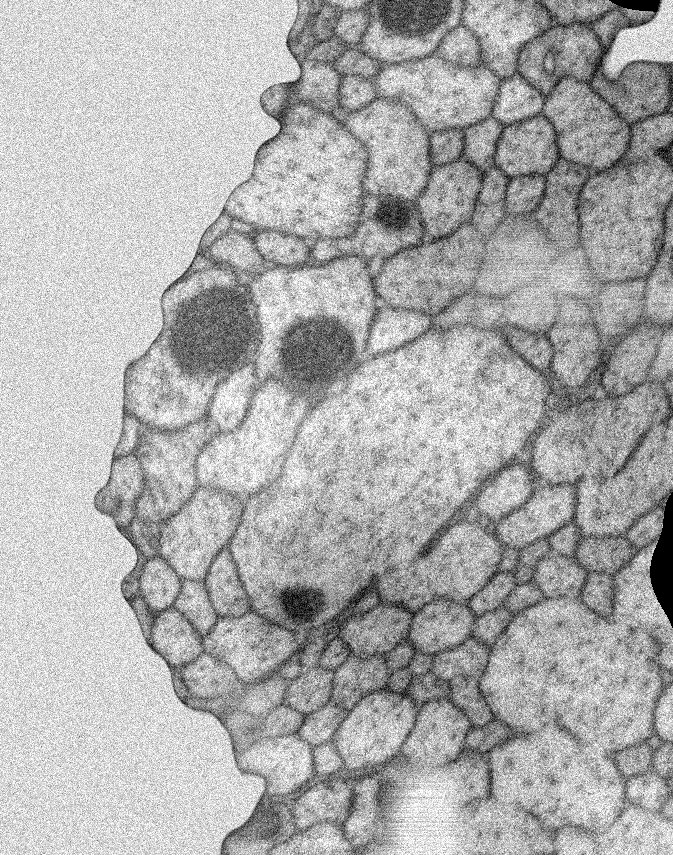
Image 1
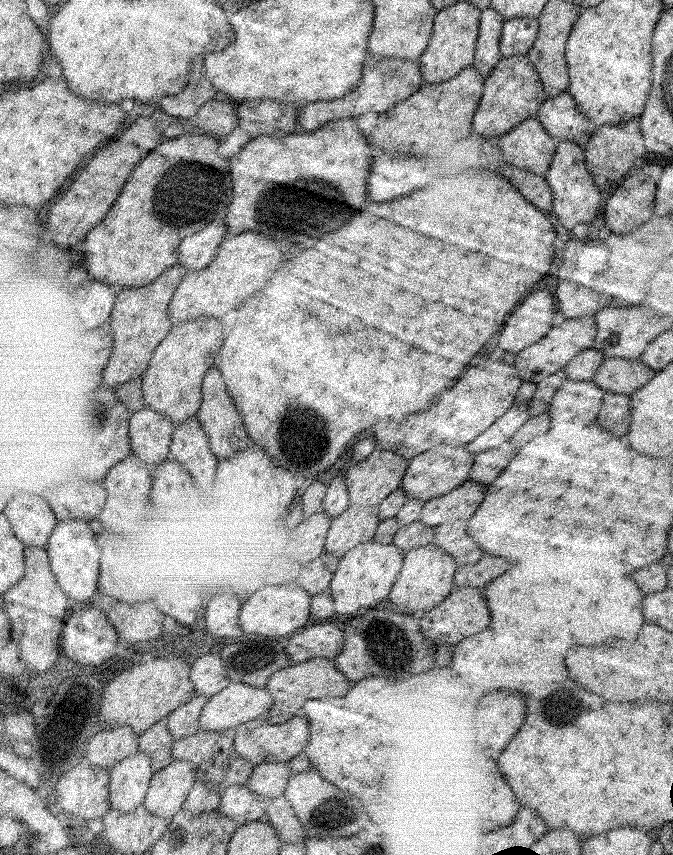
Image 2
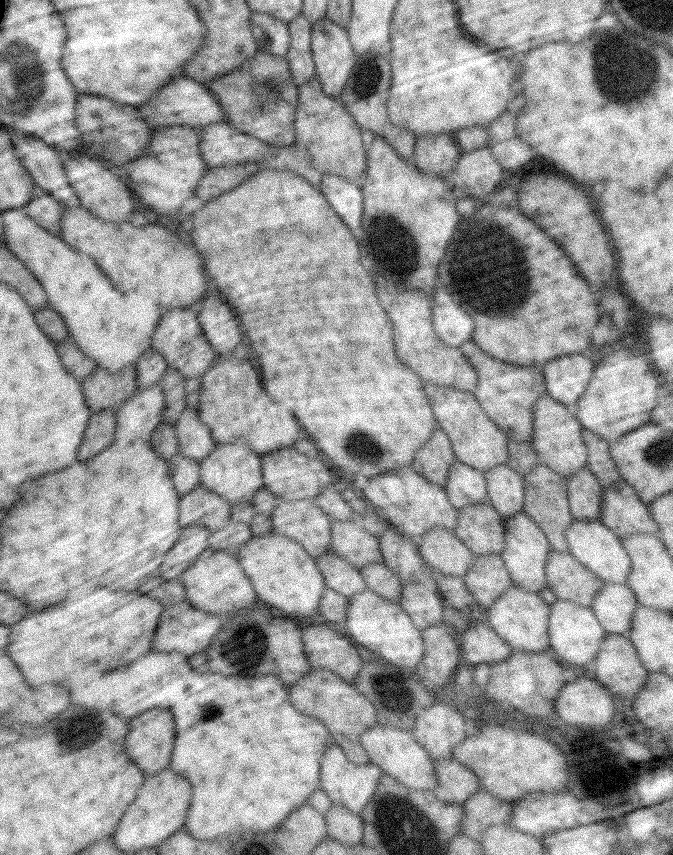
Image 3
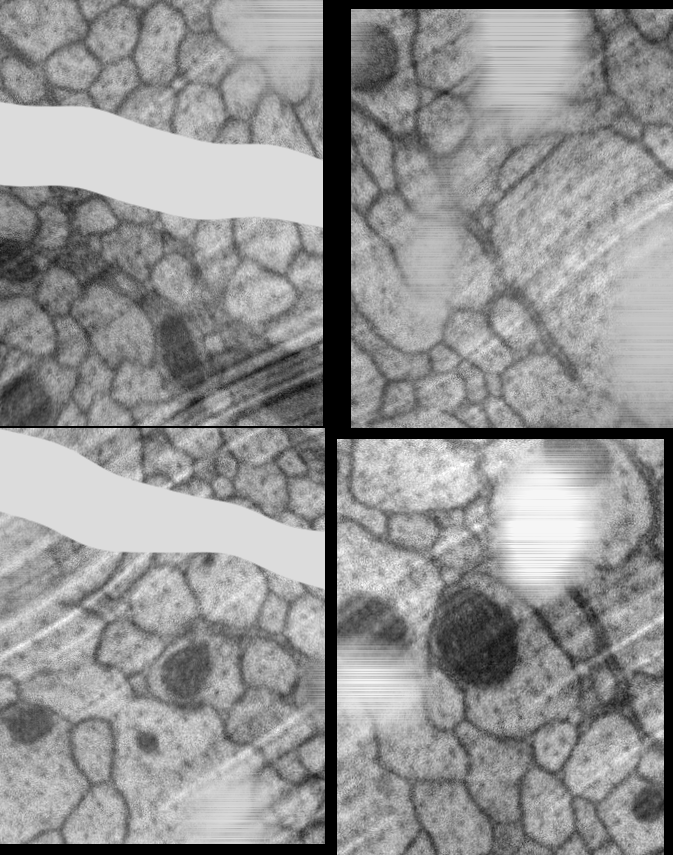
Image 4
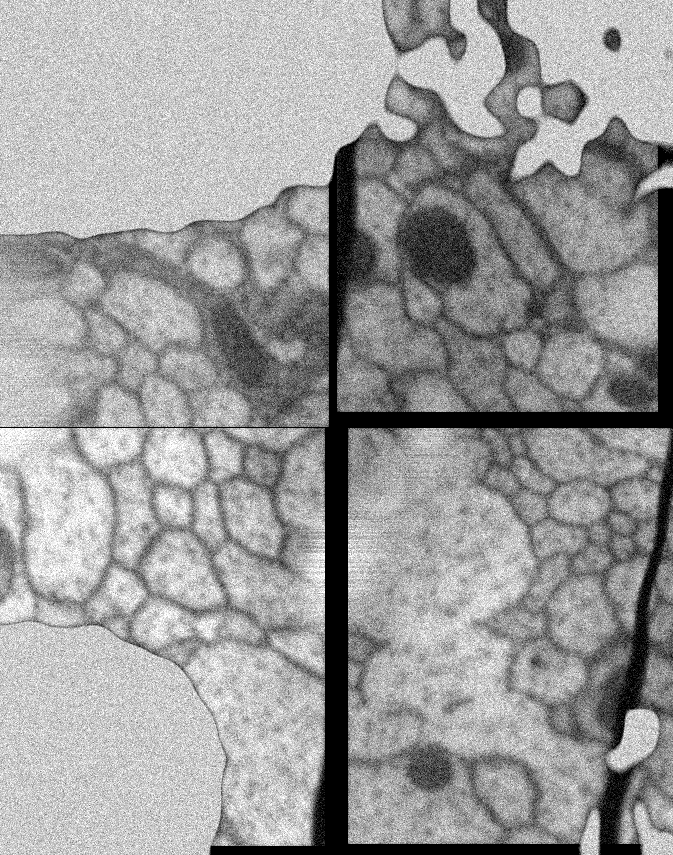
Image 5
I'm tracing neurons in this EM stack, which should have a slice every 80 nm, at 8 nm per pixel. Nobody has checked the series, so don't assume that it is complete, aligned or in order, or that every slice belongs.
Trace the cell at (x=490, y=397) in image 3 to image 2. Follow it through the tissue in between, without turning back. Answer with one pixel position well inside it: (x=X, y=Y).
(x=140, y=318)

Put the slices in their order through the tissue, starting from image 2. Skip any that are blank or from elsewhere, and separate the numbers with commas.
2, 5, 1, 4, 3

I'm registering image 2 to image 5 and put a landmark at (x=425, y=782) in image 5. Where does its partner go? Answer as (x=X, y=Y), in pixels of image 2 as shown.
(x=562, y=722)

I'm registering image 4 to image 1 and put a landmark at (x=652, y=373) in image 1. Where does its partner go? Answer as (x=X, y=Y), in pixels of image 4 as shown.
(x=393, y=183)

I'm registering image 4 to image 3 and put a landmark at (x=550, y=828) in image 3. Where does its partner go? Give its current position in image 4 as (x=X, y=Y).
(x=140, y=404)

